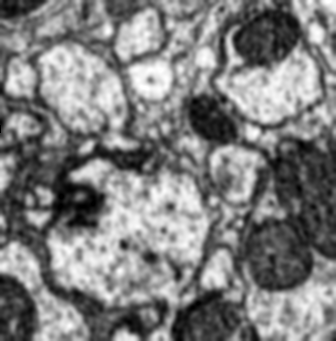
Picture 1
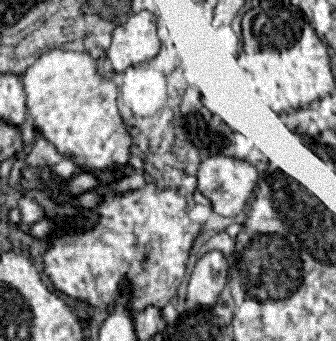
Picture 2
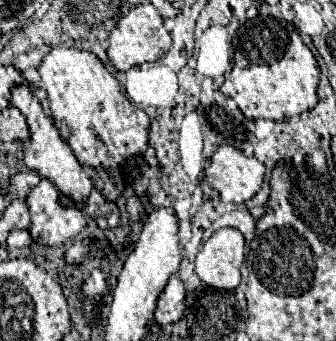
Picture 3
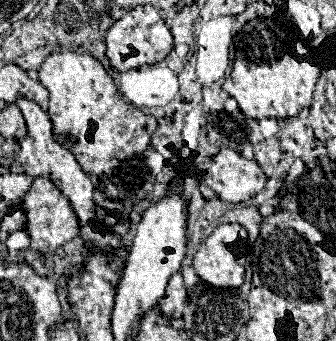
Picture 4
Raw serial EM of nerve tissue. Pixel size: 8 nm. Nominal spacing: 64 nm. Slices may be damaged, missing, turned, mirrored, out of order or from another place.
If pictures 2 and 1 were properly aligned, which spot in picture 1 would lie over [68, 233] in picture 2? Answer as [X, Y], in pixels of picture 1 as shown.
[78, 222]

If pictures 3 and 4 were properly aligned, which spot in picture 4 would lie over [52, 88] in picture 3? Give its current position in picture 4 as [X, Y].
[52, 88]

